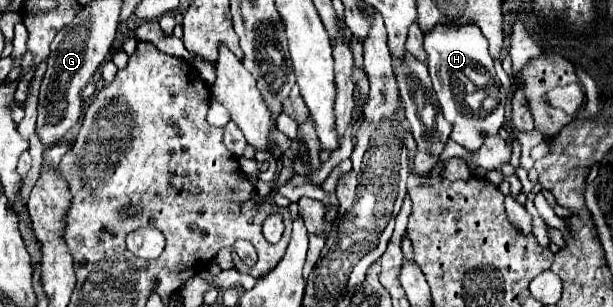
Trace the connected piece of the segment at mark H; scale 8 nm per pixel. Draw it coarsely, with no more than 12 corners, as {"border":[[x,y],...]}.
{"border":[[439,25],[423,45],[451,139],[473,153],[503,125],[477,25]]}

